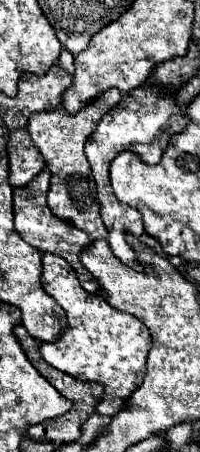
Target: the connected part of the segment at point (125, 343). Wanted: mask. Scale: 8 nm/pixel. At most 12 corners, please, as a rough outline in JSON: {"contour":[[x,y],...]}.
{"contour":[[43,255],[43,289],[67,331],[43,359],[99,381],[97,413],[115,415],[141,385],[145,323],[87,293],[59,255]]}

